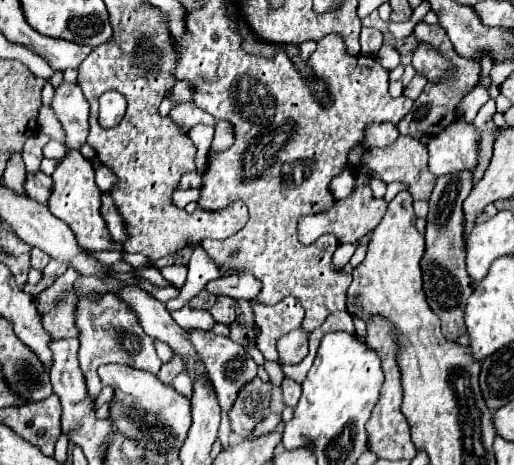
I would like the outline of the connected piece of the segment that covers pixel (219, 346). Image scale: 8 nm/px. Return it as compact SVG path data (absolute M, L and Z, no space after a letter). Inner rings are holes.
M189 331L191 335L191 343L195 345L197 353L201 355L203 363L207 365L207 373L213 381L215 393L219 395L219 407L221 407L221 427L219 427L219 441L223 445L229 443L229 433L231 433L231 423L229 423L229 411L235 403L235 397L239 395L239 391L251 383L257 377L257 363L251 359L251 355L235 341L231 341L229 337L219 337L213 335L211 331Z

